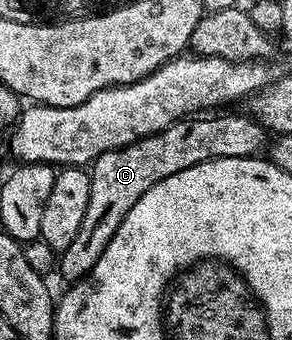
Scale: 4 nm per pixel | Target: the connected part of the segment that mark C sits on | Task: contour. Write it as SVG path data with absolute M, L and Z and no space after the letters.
M222 112L179 118L177 122L152 136L144 136L132 144L121 146L119 150L109 150L94 159L89 171L90 195L88 212L84 212L84 224L80 224L76 240L72 240L72 244L61 251L56 262L57 273L62 273L67 278L67 283L77 283L89 275L96 260L100 260L104 248L108 248L108 240L112 240L116 228L120 228L124 216L132 212L132 204L136 204L136 200L140 200L140 196L144 196L148 188L160 184L160 180L176 172L184 172L184 168L192 168L208 160L252 158L267 149L268 131L255 118L251 118L249 113L218 113Z

